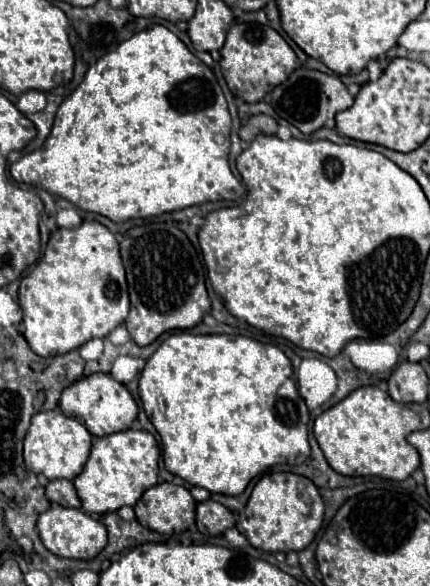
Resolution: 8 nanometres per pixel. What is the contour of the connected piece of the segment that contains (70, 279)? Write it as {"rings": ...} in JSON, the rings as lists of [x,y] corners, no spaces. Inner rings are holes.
{"rings":[[[83,221],[77,228],[51,232],[43,258],[21,280],[19,304],[23,308],[23,334],[39,356],[77,350],[91,338],[103,338],[129,314],[126,272],[119,242],[101,222]]]}

